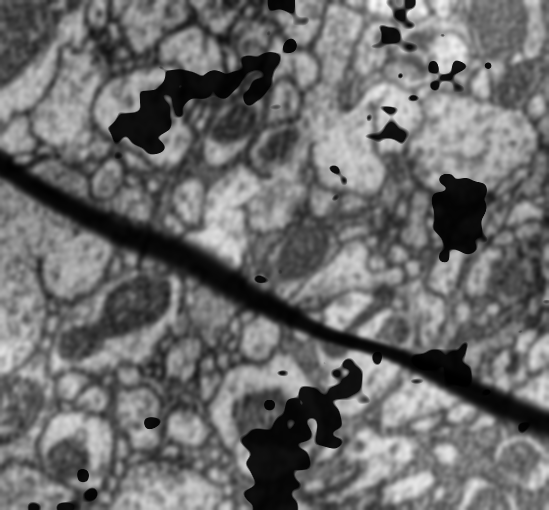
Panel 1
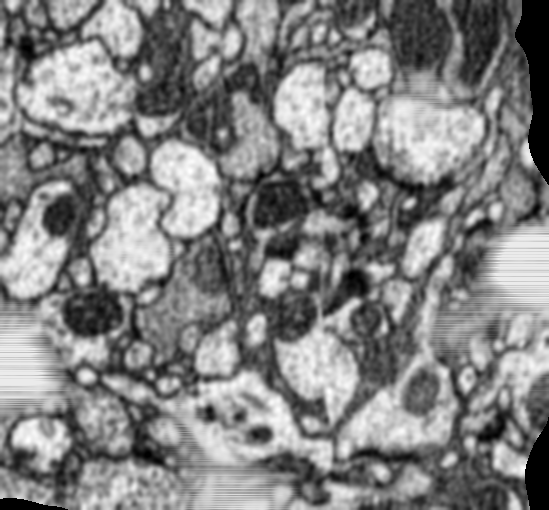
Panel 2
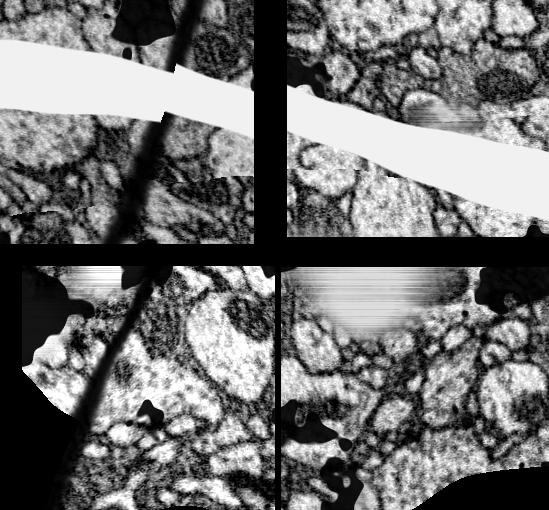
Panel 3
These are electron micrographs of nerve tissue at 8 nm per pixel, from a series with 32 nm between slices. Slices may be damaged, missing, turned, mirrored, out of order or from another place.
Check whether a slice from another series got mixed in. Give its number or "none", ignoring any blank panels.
none

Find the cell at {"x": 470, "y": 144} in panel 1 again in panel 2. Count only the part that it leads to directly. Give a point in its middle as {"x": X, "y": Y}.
{"x": 418, "y": 144}

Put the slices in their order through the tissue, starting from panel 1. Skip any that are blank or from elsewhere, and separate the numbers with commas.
1, 3, 2

